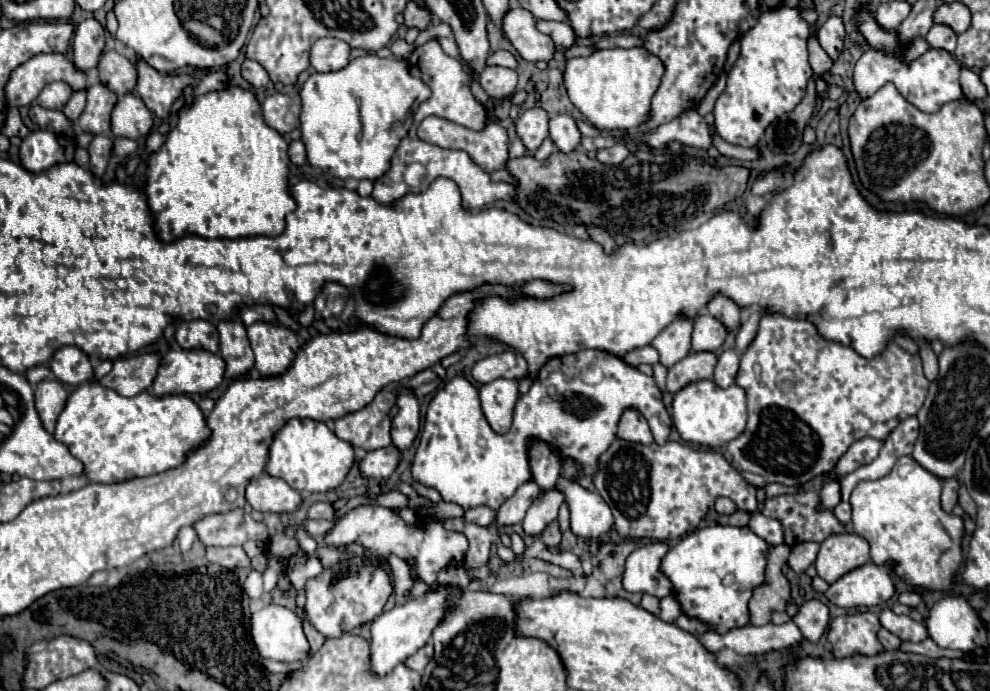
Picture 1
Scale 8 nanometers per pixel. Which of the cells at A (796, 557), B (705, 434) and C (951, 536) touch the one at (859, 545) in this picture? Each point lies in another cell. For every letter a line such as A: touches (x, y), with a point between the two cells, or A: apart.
A: touches (818, 553)
B: apart
C: touches (864, 539)

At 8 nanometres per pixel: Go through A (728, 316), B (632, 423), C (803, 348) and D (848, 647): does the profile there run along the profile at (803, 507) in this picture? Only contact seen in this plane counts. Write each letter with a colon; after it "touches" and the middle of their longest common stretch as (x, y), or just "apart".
A: apart
B: apart
C: touches (811, 479)
D: apart

